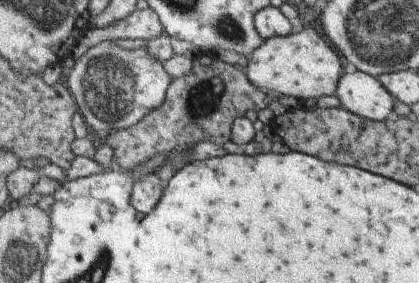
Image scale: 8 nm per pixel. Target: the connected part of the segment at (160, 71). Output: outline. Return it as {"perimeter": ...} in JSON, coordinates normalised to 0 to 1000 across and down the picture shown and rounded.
{"perimeter":[[[265,145],[212,173],[155,261],[158,300],[181,350],[208,452],[236,481],[310,456],[360,392],[387,378],[413,286],[391,230],[365,208],[346,170],[308,180]]]}

